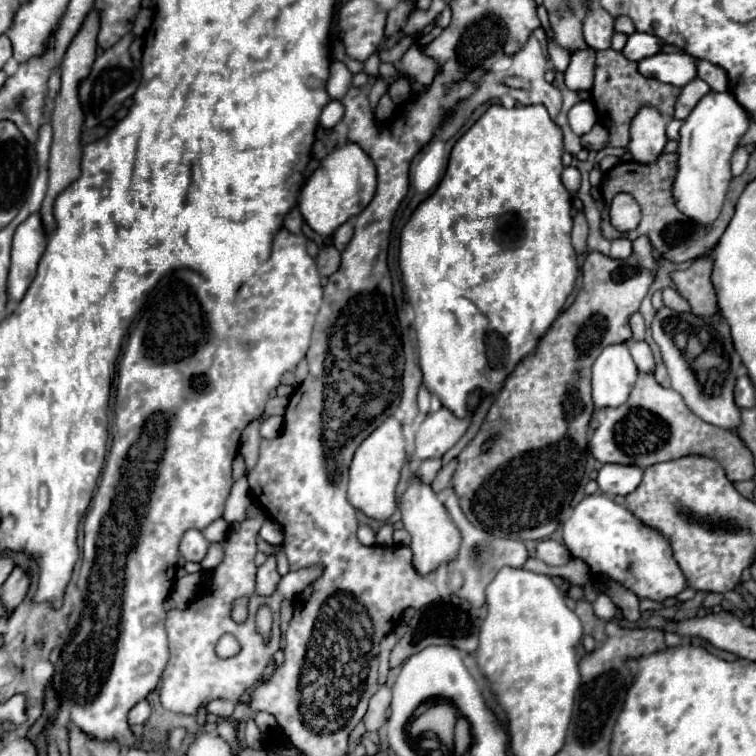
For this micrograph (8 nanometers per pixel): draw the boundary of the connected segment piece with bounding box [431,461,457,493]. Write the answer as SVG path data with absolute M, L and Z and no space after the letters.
M451 461L449 465L445 465L439 473L437 473L437 477L435 477L435 481L431 483L431 489L435 491L435 493L441 493L447 485L449 485L449 481L451 481L451 475L453 475L453 471L455 471L455 467L457 467L457 461Z

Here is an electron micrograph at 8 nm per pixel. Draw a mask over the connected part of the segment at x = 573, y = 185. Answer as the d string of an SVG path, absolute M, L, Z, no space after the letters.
M567 167L567 169L563 171L561 179L563 179L563 185L565 185L567 191L577 191L577 189L579 189L581 175L579 175L579 171L577 171L575 167Z

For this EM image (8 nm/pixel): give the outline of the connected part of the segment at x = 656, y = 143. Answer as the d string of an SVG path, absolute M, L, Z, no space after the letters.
M641 107L631 121L629 151L639 163L653 163L667 143L665 117L655 107Z

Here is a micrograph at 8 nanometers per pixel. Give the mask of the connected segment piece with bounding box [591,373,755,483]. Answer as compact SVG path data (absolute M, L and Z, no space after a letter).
M639 373L629 401L617 409L595 411L595 419L599 421L599 427L591 437L591 453L601 463L637 465L647 469L655 463L699 453L713 455L727 471L727 477L735 483L753 479L755 475L753 457L737 433L705 423L701 417L687 409L679 393L673 389L663 389L653 375Z

